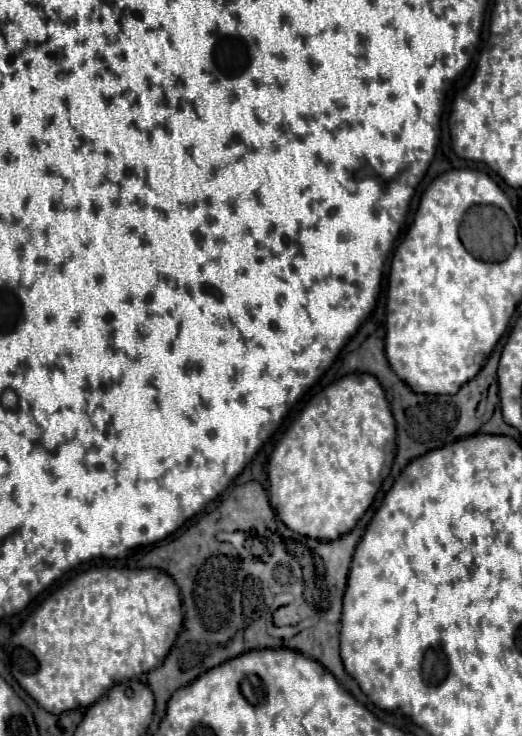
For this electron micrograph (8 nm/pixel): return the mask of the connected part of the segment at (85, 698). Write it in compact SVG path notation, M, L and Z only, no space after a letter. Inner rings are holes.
M92 568L88 572L78 574L78 582L76 578L72 578L66 586L62 586L58 592L54 592L52 596L46 598L46 602L42 602L38 606L38 610L26 618L26 622L22 624L22 628L10 638L10 642L6 644L6 652L10 658L10 672L12 676L18 680L18 684L48 712L52 714L62 714L66 710L78 710L78 708L88 708L92 706L100 696L104 696L114 682L124 682L124 680L138 680L138 676L158 668L164 658L168 656L172 642L176 642L178 632L182 630L182 620L184 620L184 612L182 612L182 602L180 602L180 590L176 586L176 582L162 570L156 568L142 568L142 570L130 570L130 568Z

